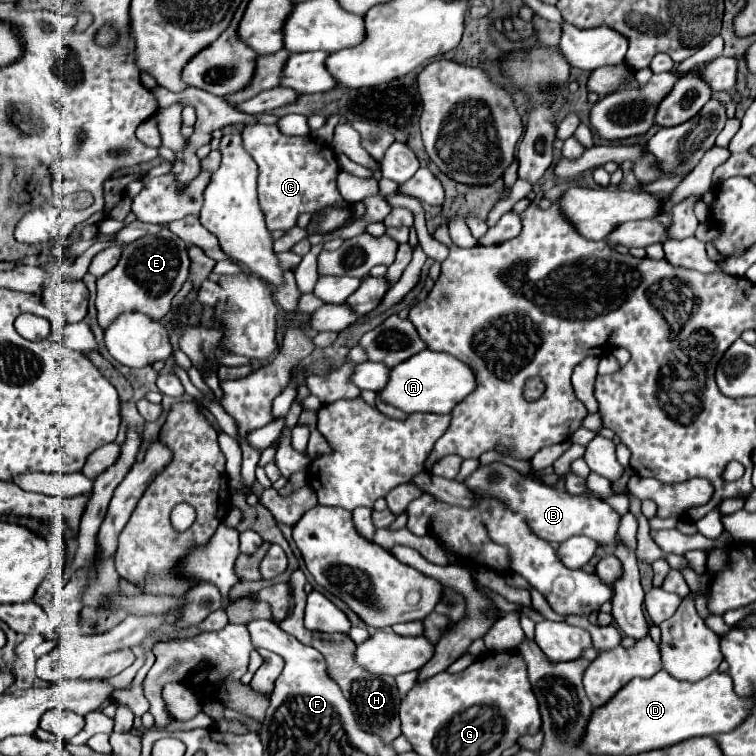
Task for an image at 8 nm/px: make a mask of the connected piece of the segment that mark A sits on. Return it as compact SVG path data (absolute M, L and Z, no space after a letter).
M421 351L407 361L389 369L387 385L377 391L379 399L405 411L405 413L449 413L459 401L463 401L475 389L473 371L461 363L459 359L451 357L449 353L435 353L435 351Z

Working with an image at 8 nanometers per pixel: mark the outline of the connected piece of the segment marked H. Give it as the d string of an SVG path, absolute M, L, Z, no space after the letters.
M295 571L291 575L291 585L293 585L293 597L295 597L295 611L291 617L283 619L279 623L279 627L283 631L287 631L289 635L293 635L295 639L299 639L303 645L315 647L327 663L327 673L329 677L341 687L345 699L351 703L351 709L357 717L357 723L361 725L361 729L365 729L365 733L373 733L381 739L385 739L385 743L391 743L395 737L401 735L401 727L399 727L399 689L395 685L395 677L379 677L379 675L371 675L367 673L363 667L353 663L353 651L355 651L355 643L349 637L349 633L337 633L337 635L325 635L325 633L315 633L315 631L307 631L303 625L303 609L306 606L307 594L304 591L305 575L303 571Z

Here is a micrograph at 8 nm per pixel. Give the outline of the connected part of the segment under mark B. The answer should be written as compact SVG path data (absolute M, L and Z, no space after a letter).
M503 463L479 467L465 483L471 489L477 489L483 495L487 495L487 499L501 499L513 511L521 513L527 519L533 533L543 537L549 543L563 543L565 539L569 539L573 535L585 535L589 539L597 541L599 545L617 543L617 529L619 529L621 515L615 513L601 499L591 499L591 497L583 497L583 495L569 495L565 491L551 489L533 477L519 475L515 469L511 469Z

